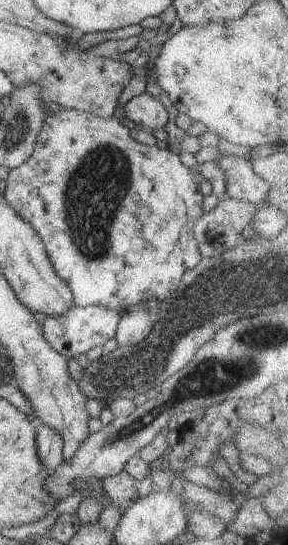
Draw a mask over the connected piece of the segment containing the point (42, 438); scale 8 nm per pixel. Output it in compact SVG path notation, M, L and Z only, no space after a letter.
M33 420L33 426L37 428L36 447L38 459L49 473L54 473L61 463L62 439L56 430L45 426L40 420Z

